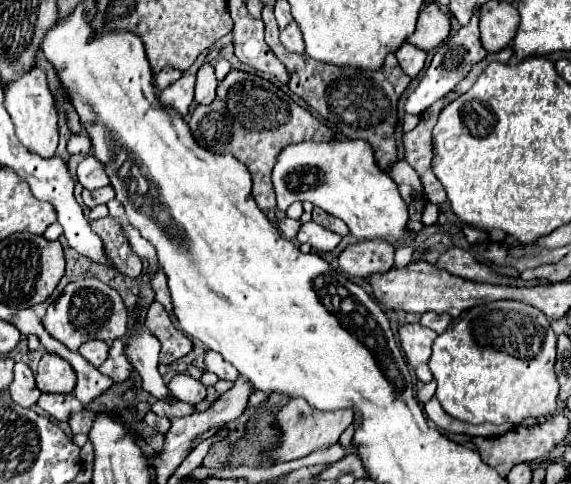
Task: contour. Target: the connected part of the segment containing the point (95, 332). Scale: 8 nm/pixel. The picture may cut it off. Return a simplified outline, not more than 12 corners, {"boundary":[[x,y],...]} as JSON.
{"boundary":[[97,278],[69,282],[43,316],[73,352],[123,338],[129,312]]}

